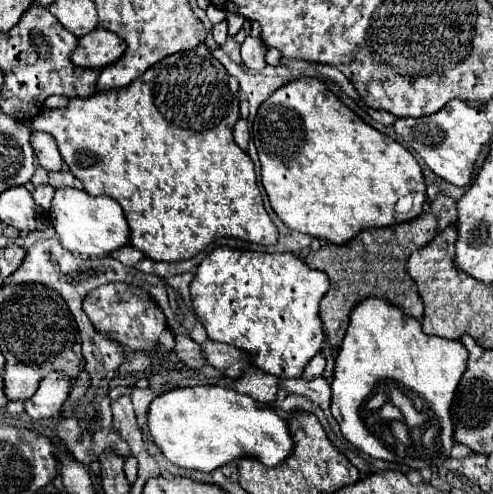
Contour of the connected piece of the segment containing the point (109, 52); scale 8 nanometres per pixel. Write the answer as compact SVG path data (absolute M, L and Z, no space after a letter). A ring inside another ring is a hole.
M96 27L94 31L90 31L88 35L78 39L78 45L74 49L74 53L70 55L70 61L78 67L94 67L94 69L102 69L114 61L118 61L124 53L126 45L124 41L110 33L108 29Z

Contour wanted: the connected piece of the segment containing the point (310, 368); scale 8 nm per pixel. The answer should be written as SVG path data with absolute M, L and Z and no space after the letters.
M318 351L310 361L308 361L308 365L306 365L306 369L304 369L304 379L314 379L314 377L320 377L322 375L322 371L324 371L324 365L326 365L326 361L324 361L324 355L322 355L322 351Z

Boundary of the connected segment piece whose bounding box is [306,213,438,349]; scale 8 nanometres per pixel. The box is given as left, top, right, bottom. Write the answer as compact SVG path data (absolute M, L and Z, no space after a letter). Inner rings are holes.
M422 213L416 219L400 225L390 225L382 229L368 229L344 245L326 243L318 251L306 255L306 263L312 269L320 269L330 277L330 289L320 301L320 317L326 341L332 349L338 349L348 327L348 315L356 303L366 297L382 297L396 307L402 307L404 313L420 319L424 313L422 297L414 279L406 273L406 263L410 253L424 247L438 229L438 219L432 213Z

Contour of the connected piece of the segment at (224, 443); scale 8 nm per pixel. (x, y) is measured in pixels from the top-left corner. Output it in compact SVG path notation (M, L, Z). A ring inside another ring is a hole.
M218 385L180 387L154 397L146 413L146 433L170 463L200 471L214 471L240 457L256 457L274 467L292 451L292 439L280 415L250 395Z

